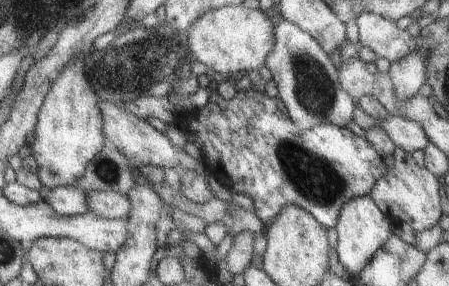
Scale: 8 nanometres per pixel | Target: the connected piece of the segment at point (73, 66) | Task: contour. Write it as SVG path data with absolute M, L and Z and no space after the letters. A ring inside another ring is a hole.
M85 56L71 62L53 82L38 115L34 140L29 145L39 166L37 174L50 190L77 184L89 160L103 147L98 99L83 73Z

